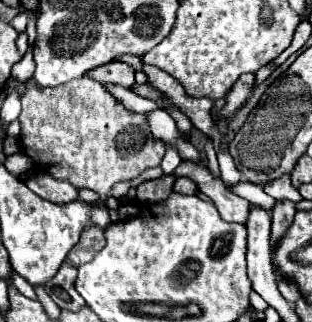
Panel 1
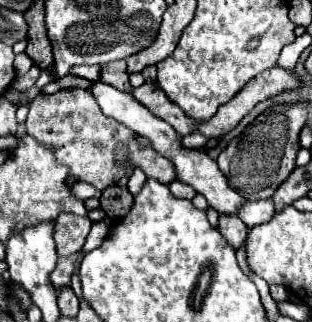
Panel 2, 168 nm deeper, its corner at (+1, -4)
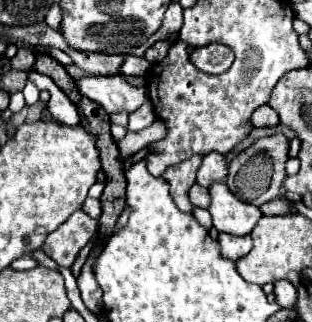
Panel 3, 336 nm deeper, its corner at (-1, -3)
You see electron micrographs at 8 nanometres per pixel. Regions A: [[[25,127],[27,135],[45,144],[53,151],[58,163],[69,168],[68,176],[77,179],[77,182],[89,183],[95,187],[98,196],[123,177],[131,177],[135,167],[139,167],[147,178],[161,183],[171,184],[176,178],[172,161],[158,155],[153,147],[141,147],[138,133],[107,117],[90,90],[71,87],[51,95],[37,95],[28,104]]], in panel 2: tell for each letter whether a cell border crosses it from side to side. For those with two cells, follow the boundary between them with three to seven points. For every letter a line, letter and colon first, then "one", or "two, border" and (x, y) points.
A: one

